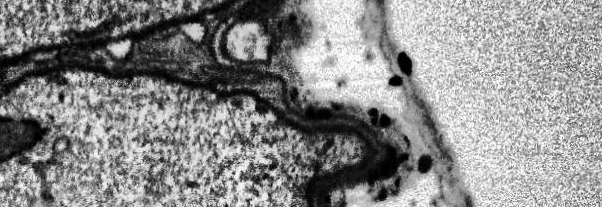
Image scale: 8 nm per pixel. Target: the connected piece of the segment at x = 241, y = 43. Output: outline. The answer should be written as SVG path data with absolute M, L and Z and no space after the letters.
M242 20L226 32L224 48L236 62L268 62L276 42L280 36L274 36L262 20Z

